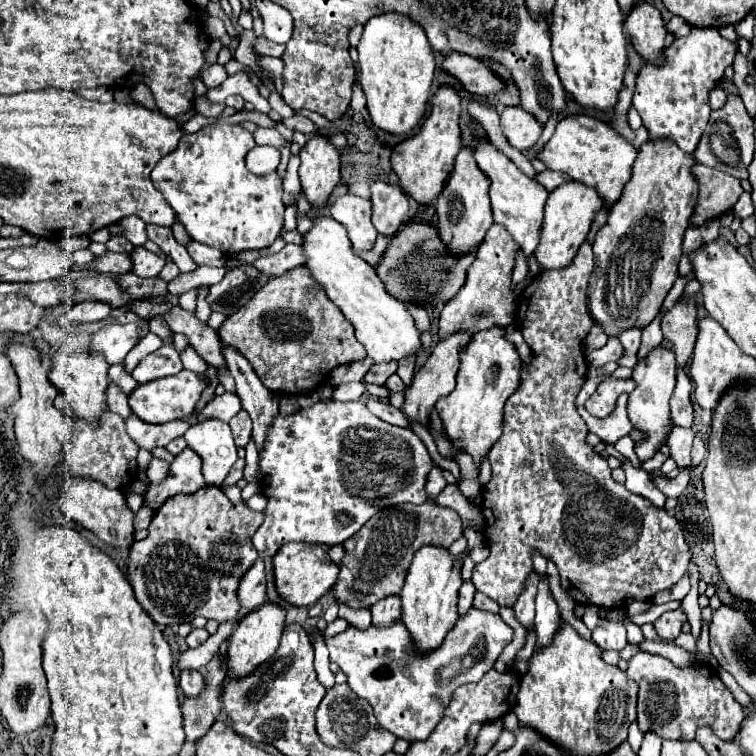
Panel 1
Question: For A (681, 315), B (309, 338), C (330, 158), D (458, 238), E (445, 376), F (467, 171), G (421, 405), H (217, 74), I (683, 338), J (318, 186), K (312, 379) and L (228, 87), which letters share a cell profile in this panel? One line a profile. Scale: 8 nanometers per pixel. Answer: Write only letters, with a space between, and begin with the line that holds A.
A I
B K
C J
D F
E G
H
L

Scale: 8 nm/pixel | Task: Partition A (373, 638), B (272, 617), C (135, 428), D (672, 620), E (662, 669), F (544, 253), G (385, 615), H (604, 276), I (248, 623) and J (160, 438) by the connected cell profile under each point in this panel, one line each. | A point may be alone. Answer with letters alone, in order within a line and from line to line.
A
B I
C J
D
E
F
G
H

